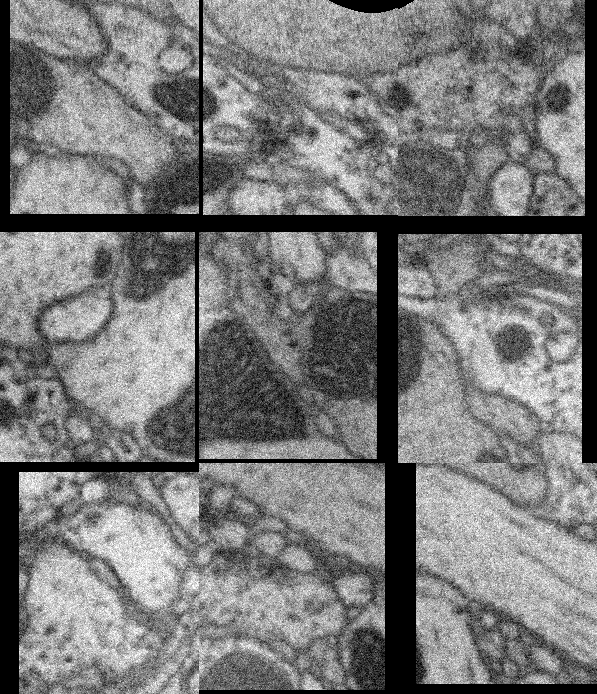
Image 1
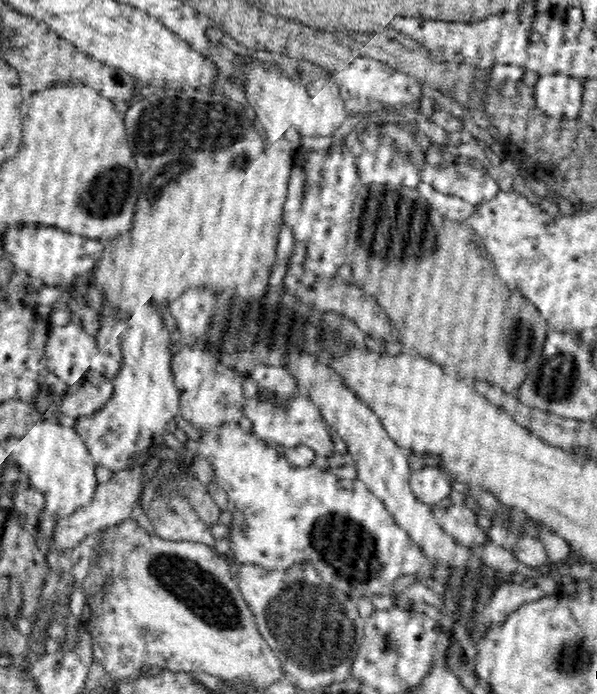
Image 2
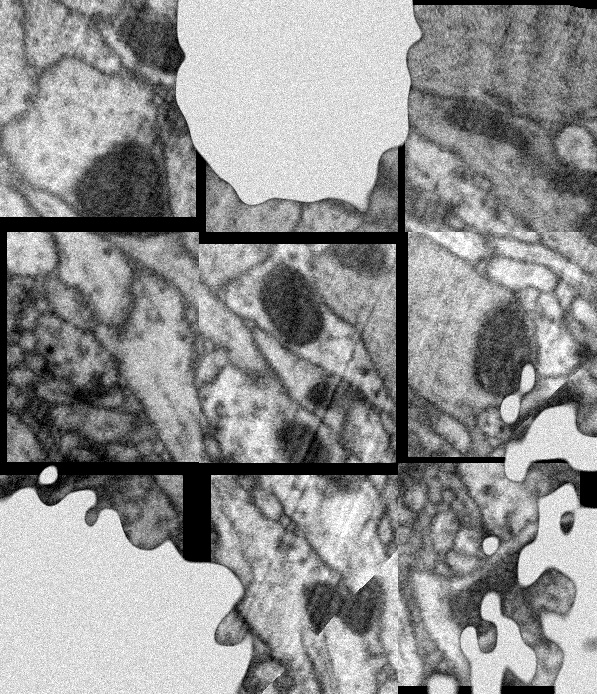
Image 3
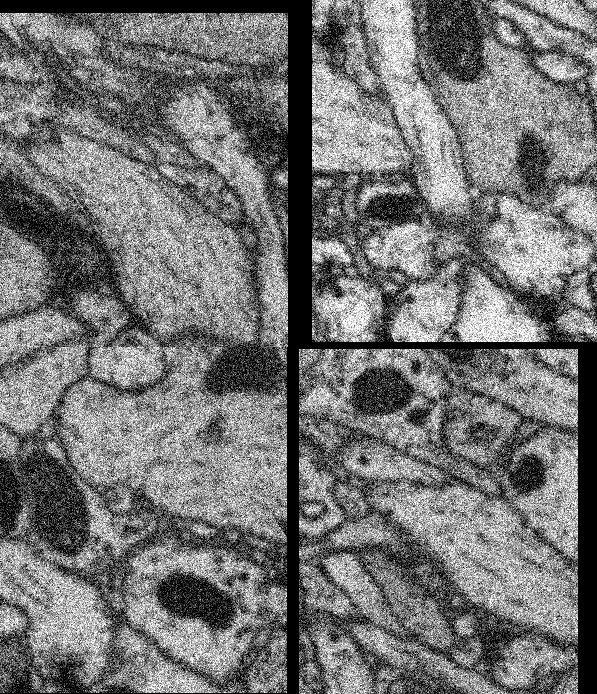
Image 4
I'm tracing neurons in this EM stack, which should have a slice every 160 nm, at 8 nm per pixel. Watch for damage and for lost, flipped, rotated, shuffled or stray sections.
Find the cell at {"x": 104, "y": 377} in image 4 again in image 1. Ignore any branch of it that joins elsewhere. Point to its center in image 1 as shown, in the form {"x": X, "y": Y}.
{"x": 79, "y": 319}

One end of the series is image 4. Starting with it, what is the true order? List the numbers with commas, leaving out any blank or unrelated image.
4, 1, 2, 3

